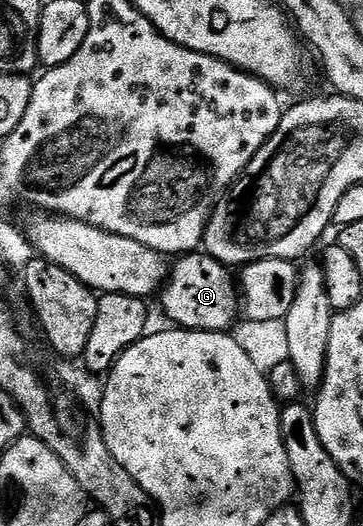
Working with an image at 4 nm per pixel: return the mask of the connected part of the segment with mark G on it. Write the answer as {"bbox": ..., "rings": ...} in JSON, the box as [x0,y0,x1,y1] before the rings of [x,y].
{"bbox":[159,253,239,332],"rings":[[[186,253],[174,263],[177,264],[172,264],[159,292],[161,307],[173,322],[170,324],[186,331],[228,332],[239,319],[239,289],[234,272],[215,257],[201,253]]]}

